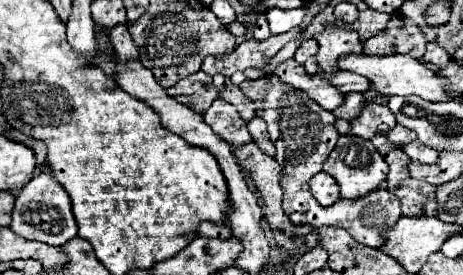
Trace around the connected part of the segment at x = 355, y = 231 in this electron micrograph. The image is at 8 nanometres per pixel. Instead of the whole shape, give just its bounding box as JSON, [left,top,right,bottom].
[241,75,401,249]

